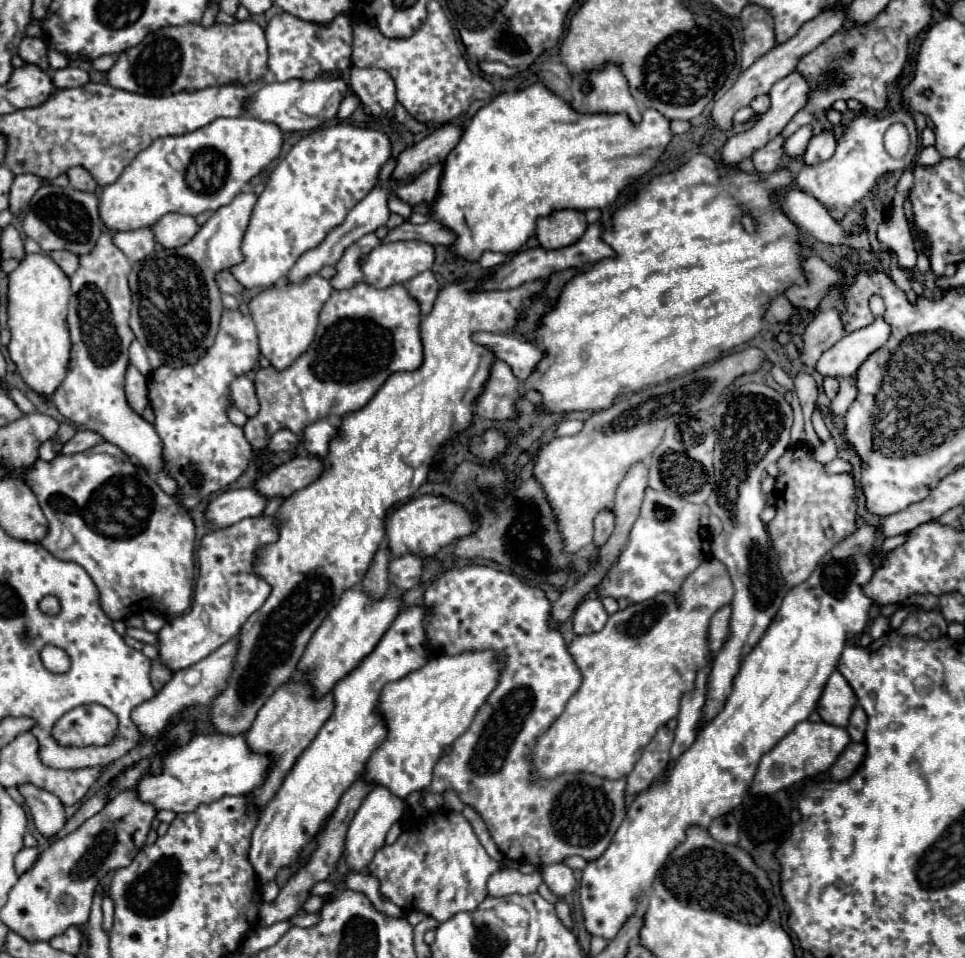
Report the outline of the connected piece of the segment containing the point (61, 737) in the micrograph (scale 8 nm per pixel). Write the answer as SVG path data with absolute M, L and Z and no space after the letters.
M83 705L63 715L51 735L61 747L109 745L117 735L119 721L103 705Z

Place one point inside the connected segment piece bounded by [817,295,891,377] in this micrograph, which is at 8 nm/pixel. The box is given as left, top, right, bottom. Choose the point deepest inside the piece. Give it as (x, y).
(842, 360)

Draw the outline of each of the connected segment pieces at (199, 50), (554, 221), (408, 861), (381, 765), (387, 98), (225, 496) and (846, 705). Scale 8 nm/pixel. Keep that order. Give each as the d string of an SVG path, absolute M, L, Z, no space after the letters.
M247 19L235 21L231 25L213 23L211 27L203 27L199 23L187 23L181 27L163 27L161 31L153 31L137 47L131 47L117 57L115 65L107 71L107 81L111 87L137 93L141 79L143 95L163 97L179 91L197 91L233 81L253 83L263 79L265 73L265 31L255 21Z
M559 209L537 221L537 239L545 249L561 249L575 243L585 233L585 213L577 209Z
M437 813L429 817L421 827L403 831L393 845L383 845L371 859L367 873L379 879L379 891L385 899L401 907L403 911L421 911L439 923L451 919L461 911L475 911L477 905L487 897L487 879L501 869L501 863L491 859L477 835L473 833L469 821L463 813Z
M477 649L477 651L463 651L459 655L433 657L419 671L413 671L407 677L403 677L395 683L389 683L383 689L381 703L379 703L379 713L385 713L389 737L371 755L371 759L367 763L365 779L369 779L371 783L389 787L397 797L403 797L403 799L413 791L427 789L431 785L433 767L435 767L437 759L441 757L443 747L449 747L459 735L463 735L469 729L477 709L485 703L485 699L497 687L503 667L505 667L505 663L503 663L501 653L497 653L493 649Z
M351 67L351 89L361 97L365 113L369 115L393 115L395 83L389 73L375 67Z
M255 487L225 491L213 499L205 511L205 517L211 523L211 529L229 527L247 517L259 517L269 499L261 495Z
M835 671L829 677L825 691L819 699L819 705L817 705L819 715L823 717L825 723L831 723L837 727L847 727L855 705L857 705L857 695L855 695L853 687L847 683L847 679L839 671Z

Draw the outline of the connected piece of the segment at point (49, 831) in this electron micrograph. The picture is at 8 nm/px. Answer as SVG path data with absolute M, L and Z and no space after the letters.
M31 783L21 785L19 791L23 793L23 797L31 809L31 815L33 815L37 829L45 837L53 837L65 827L65 823L67 823L65 807L53 793L43 791Z

